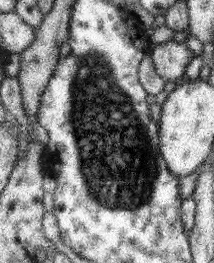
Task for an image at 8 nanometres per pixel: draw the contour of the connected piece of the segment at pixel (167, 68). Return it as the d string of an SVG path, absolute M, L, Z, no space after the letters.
M170 40L150 45L150 56L154 62L155 72L165 82L180 82L188 63L192 61L193 52L185 43Z

